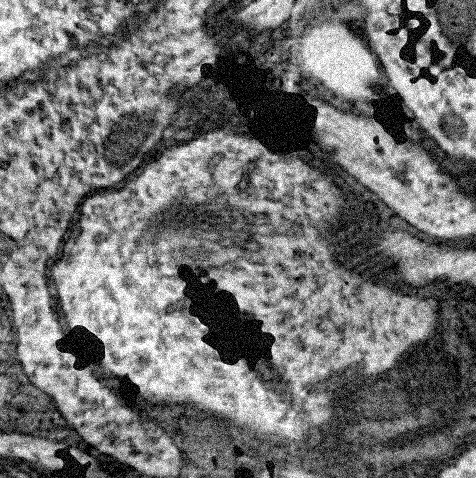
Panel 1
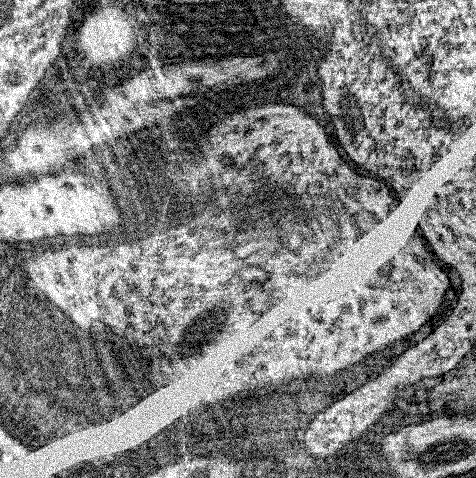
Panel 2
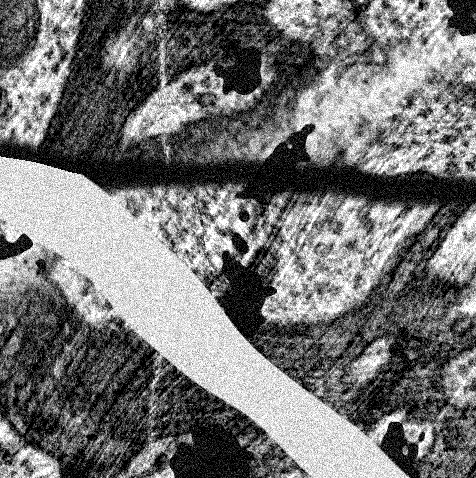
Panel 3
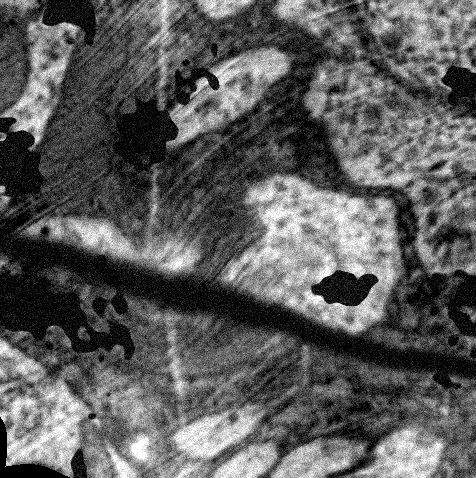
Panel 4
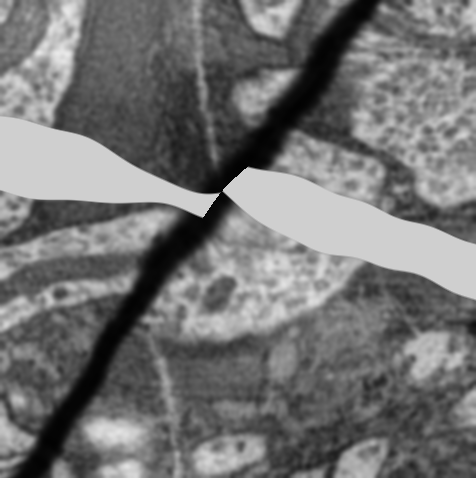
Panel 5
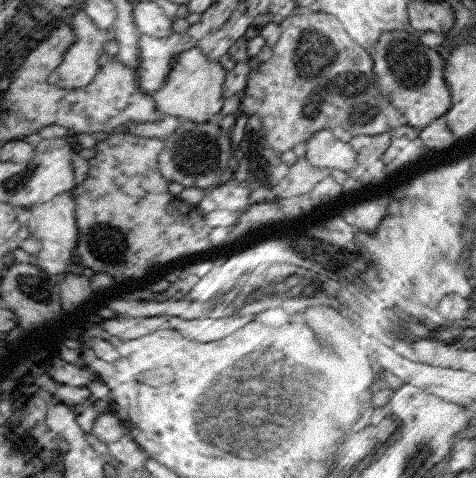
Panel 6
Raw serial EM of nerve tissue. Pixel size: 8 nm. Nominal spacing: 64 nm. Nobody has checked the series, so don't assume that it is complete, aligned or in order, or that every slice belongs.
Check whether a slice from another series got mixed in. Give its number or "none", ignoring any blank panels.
6

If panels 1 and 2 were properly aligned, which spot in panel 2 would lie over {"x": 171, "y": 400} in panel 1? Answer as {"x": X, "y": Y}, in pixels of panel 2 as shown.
{"x": 306, "y": 388}

